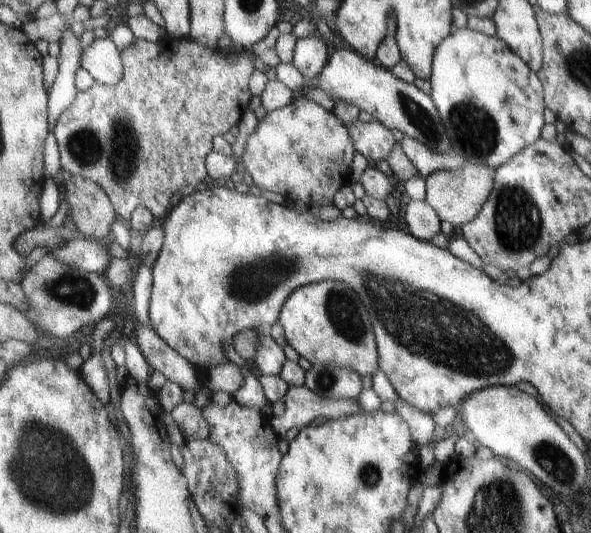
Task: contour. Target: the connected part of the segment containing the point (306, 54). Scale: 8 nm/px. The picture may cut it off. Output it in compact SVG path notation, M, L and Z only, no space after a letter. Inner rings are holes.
M317 33L297 40L294 64L307 80L319 77L329 61L327 43Z

